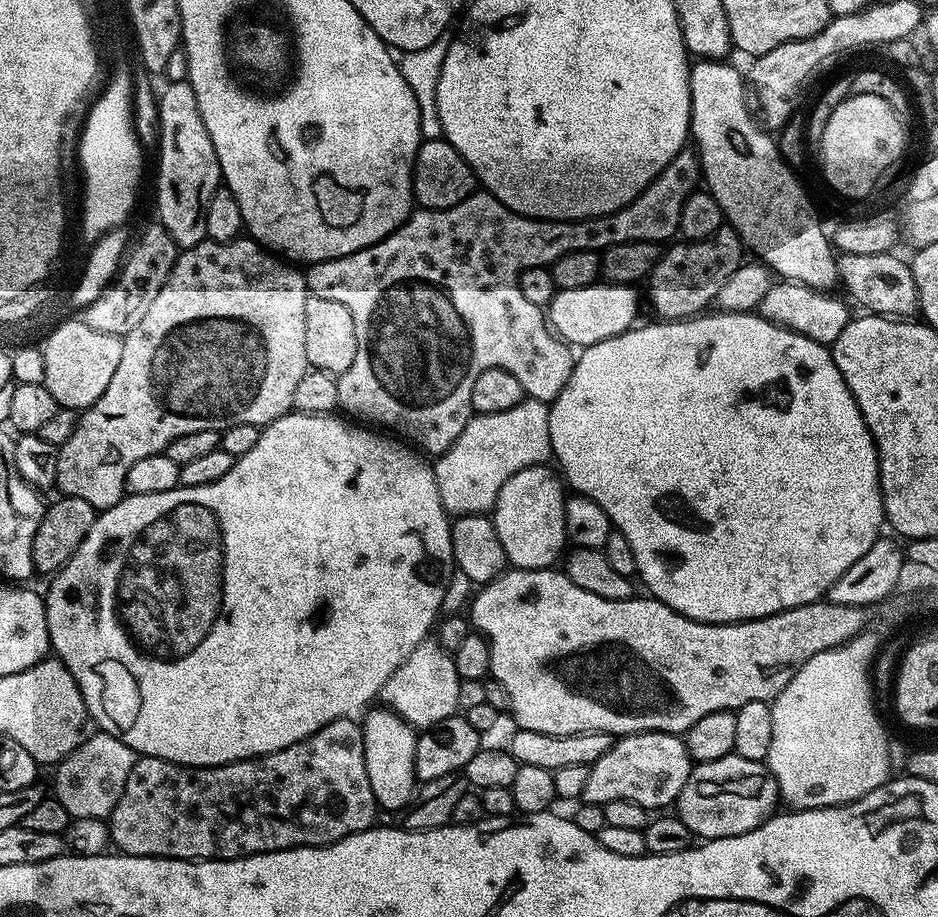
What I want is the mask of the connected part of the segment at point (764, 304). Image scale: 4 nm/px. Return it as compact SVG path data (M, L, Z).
M780 278L770 286L766 298L762 298L758 314L789 332L802 334L805 340L813 340L821 346L831 346L838 338L838 334L846 330L850 319L849 301L843 295L832 295L836 294L822 288L811 288L802 282Z

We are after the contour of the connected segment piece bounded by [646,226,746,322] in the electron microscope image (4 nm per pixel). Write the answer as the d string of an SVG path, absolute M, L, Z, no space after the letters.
M721 226L707 240L699 241L697 248L700 249L696 252L696 264L667 264L667 259L661 258L653 266L646 280L646 300L647 303L648 300L652 303L653 310L660 315L657 317L671 322L687 320L703 313L715 301L718 290L722 290L726 283L726 278L734 274L734 270L740 267L746 256L744 241L730 226Z

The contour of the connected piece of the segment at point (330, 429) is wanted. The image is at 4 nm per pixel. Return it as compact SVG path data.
M293 410L267 425L261 431L254 446L251 446L246 454L233 459L230 474L222 474L218 482L189 488L178 486L162 494L138 494L137 496L128 494L113 508L103 509L99 513L98 523L90 526L82 546L78 546L78 550L64 563L64 567L51 577L52 585L49 586L48 592L46 591L47 603L45 603L44 612L48 616L48 638L51 651L65 664L72 677L78 682L78 690L86 702L88 713L92 716L92 723L99 731L108 732L114 738L126 742L126 746L133 748L140 756L157 756L175 764L184 764L188 768L213 768L219 764L233 764L239 760L254 760L258 756L269 756L272 752L289 748L299 740L313 736L318 729L330 722L355 717L357 715L355 712L363 713L369 707L367 704L379 697L387 679L406 662L406 658L410 657L419 643L429 639L430 633L437 627L442 616L443 599L446 595L446 588L450 585L453 569L450 513L442 506L433 465L419 451L413 450L403 439L395 435L385 434L375 427L365 426L360 422L353 422L340 414L323 416Z

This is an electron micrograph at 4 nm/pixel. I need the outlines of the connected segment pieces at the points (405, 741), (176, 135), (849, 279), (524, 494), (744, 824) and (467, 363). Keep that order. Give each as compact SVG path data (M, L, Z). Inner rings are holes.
M391 710L381 711L369 711L363 717L365 720L362 720L364 753L366 754L366 774L370 778L370 790L374 790L374 798L377 805L381 809L389 808L392 814L396 814L399 813L401 808L406 806L406 802L410 802L412 793L418 787L418 781L416 779L416 737L418 732L415 727L408 724L403 717L397 716L395 712Z
M187 80L165 83L160 96L160 169L156 172L156 212L159 223L174 238L177 249L193 248L207 237L206 206L221 187L220 163L214 142L202 122L198 98Z
M892 252L882 254L843 254L837 259L838 274L848 287L847 295L861 304L865 313L874 316L912 318L917 315L920 299L914 282L912 265Z
M541 466L518 470L518 474L507 480L496 496L496 507L490 519L498 530L498 538L502 538L502 550L506 550L506 558L512 568L551 568L565 551L565 485L561 477L550 469Z
M733 754L714 762L697 763L686 778L686 786L682 786L674 812L686 822L693 837L701 841L721 840L757 828L775 813L772 811L779 800L780 791L767 763Z
M685 150L678 153L662 169L660 175L651 180L626 206L622 206L616 212L611 212L605 216L589 216L587 220L570 221L538 220L530 216L524 216L521 212L515 212L513 208L508 208L491 192L477 190L462 202L458 202L458 206L425 208L413 211L396 231L389 234L385 240L380 240L377 244L370 245L369 248L363 248L354 254L346 254L333 260L315 261L309 267L312 269L307 269L306 272L309 293L318 298L331 298L333 302L342 302L342 306L346 306L346 310L350 310L354 321L354 335L358 338L358 354L354 354L354 362L350 362L350 370L341 372L338 376L340 408L349 417L355 418L357 421L367 422L369 425L379 426L384 430L394 430L397 437L403 438L409 445L419 449L421 453L435 458L442 455L446 450L450 450L450 446L454 446L458 434L462 434L462 430L466 430L466 422L474 415L472 403L470 402L470 389L473 388L475 380L478 379L478 374L482 374L482 370L490 370L491 368L510 370L510 374L514 374L514 378L518 378L518 382L522 382L525 393L531 399L545 402L556 400L572 373L574 352L569 345L565 344L552 331L542 309L534 306L534 302L526 302L526 298L522 298L520 273L525 272L528 268L550 266L559 256L574 250L586 250L587 248L603 250L610 246L618 246L618 242L642 242L643 240L665 242L664 240L670 239L672 235L675 237L680 231L682 206L686 202L686 198L697 191L701 180L700 161L695 151Z

